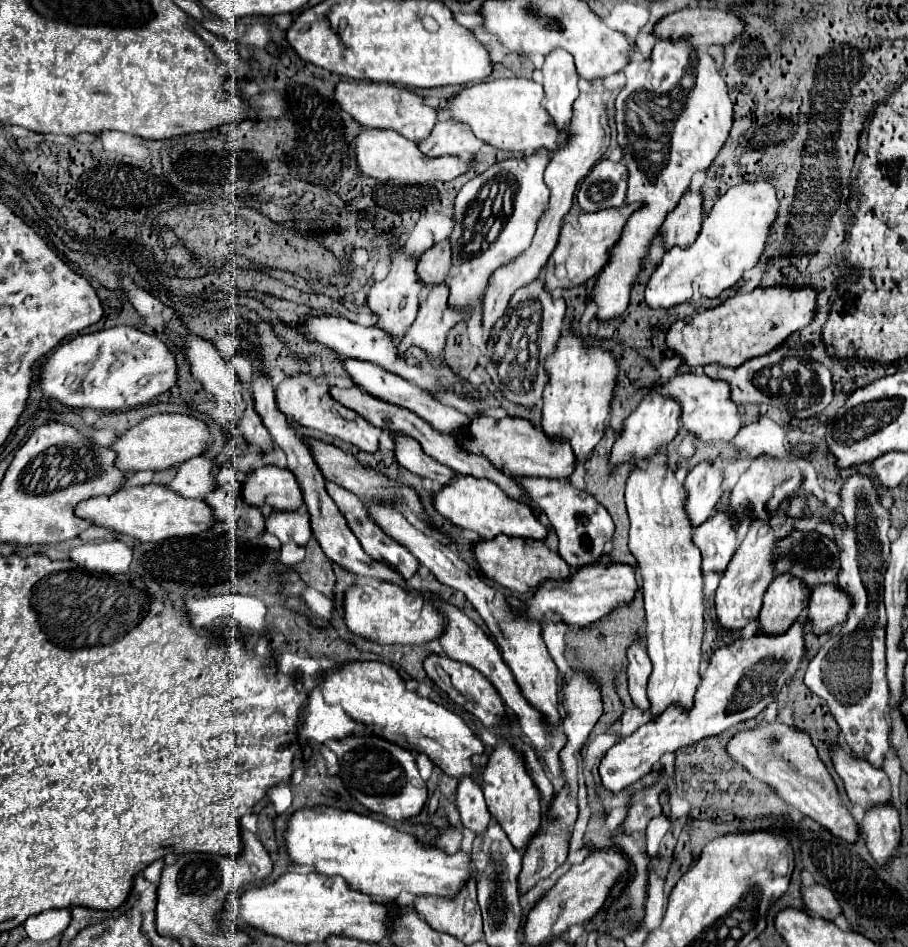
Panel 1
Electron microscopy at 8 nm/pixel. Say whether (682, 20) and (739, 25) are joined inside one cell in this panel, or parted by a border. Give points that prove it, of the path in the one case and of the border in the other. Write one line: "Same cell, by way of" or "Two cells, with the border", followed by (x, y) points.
Same cell, by way of (710, 22)

